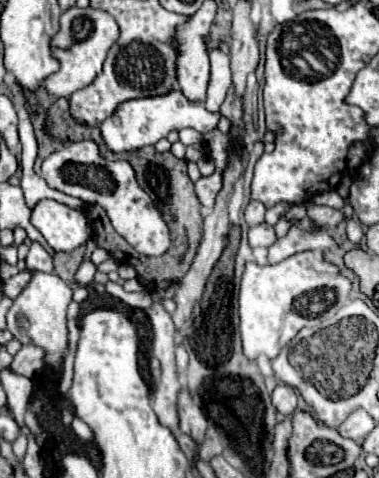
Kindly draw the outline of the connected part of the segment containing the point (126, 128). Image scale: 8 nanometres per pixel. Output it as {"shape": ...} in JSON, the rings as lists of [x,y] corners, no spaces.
{"shape":[[[174,90],[166,96],[154,96],[154,98],[140,98],[124,102],[114,116],[110,116],[106,122],[102,122],[100,132],[110,152],[130,152],[144,146],[156,144],[160,138],[166,138],[172,130],[182,128],[194,128],[194,130],[205,134],[214,130],[221,117],[219,112],[211,113],[202,104],[190,104],[186,98],[182,98],[180,90]]]}

